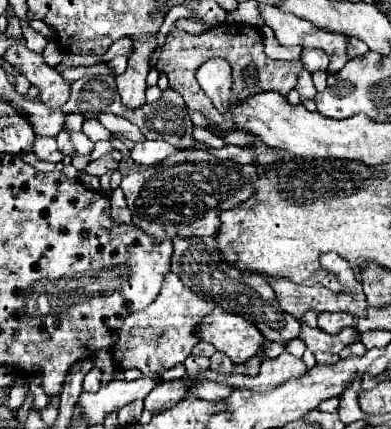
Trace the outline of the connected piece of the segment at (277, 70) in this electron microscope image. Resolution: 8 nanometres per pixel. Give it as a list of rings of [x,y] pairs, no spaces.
[[[248,24],[227,26],[221,31],[221,25],[210,27],[207,31],[199,33],[199,35],[191,35],[179,27],[171,27],[171,31],[165,37],[165,45],[161,49],[161,57],[155,65],[155,69],[159,73],[165,73],[169,77],[169,87],[175,89],[187,103],[189,109],[199,111],[209,123],[211,127],[215,127],[215,135],[223,137],[223,133],[227,131],[235,131],[235,123],[233,123],[233,111],[225,111],[223,115],[215,109],[215,105],[211,103],[211,99],[201,91],[197,79],[195,79],[195,71],[197,67],[201,67],[207,59],[213,57],[221,57],[227,59],[229,65],[233,67],[233,91],[231,97],[233,101],[245,101],[251,95],[257,93],[265,93],[265,91],[275,91],[281,93],[283,97],[289,95],[289,91],[295,87],[297,83],[297,73],[301,71],[301,63],[299,61],[273,61],[263,53],[263,37],[257,31],[257,27]]]

